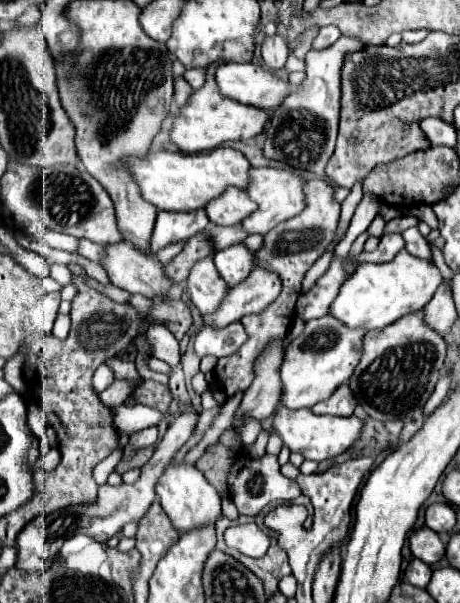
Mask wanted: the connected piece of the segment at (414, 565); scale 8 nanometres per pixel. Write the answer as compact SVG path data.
M412 559L404 571L406 581L416 587L426 587L430 581L430 575L432 575L432 569L424 561L418 561L418 559Z

